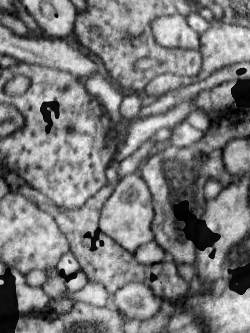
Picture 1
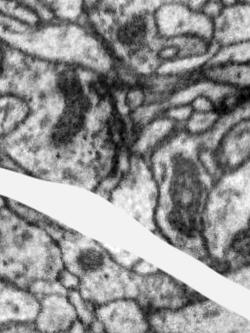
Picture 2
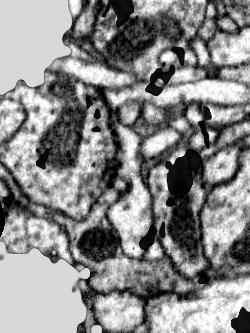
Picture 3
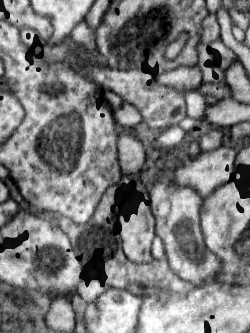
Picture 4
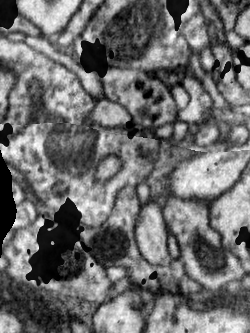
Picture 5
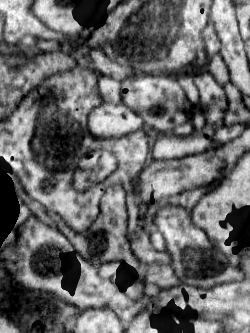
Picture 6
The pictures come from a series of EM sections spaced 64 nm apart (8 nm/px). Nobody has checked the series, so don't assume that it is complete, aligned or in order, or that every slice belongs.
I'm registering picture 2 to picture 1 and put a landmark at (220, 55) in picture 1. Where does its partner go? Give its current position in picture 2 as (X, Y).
(228, 34)

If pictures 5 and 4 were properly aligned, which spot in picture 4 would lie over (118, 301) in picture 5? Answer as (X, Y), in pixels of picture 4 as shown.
(105, 300)

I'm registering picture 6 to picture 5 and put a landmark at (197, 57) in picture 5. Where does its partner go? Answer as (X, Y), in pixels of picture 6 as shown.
(210, 58)

